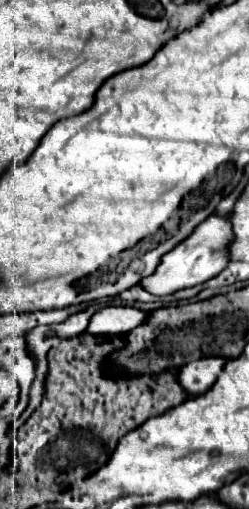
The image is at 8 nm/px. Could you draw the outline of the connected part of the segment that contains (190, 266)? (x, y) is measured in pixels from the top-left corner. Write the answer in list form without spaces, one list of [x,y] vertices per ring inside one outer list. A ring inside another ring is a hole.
[[[208,216],[196,230],[180,242],[176,248],[172,248],[164,258],[160,260],[160,266],[154,270],[154,274],[140,280],[140,286],[148,290],[154,296],[168,296],[182,288],[192,288],[196,284],[202,284],[210,278],[214,278],[218,272],[222,272],[228,266],[228,254],[226,254],[226,242],[232,240],[232,230],[228,218],[220,216]]]

